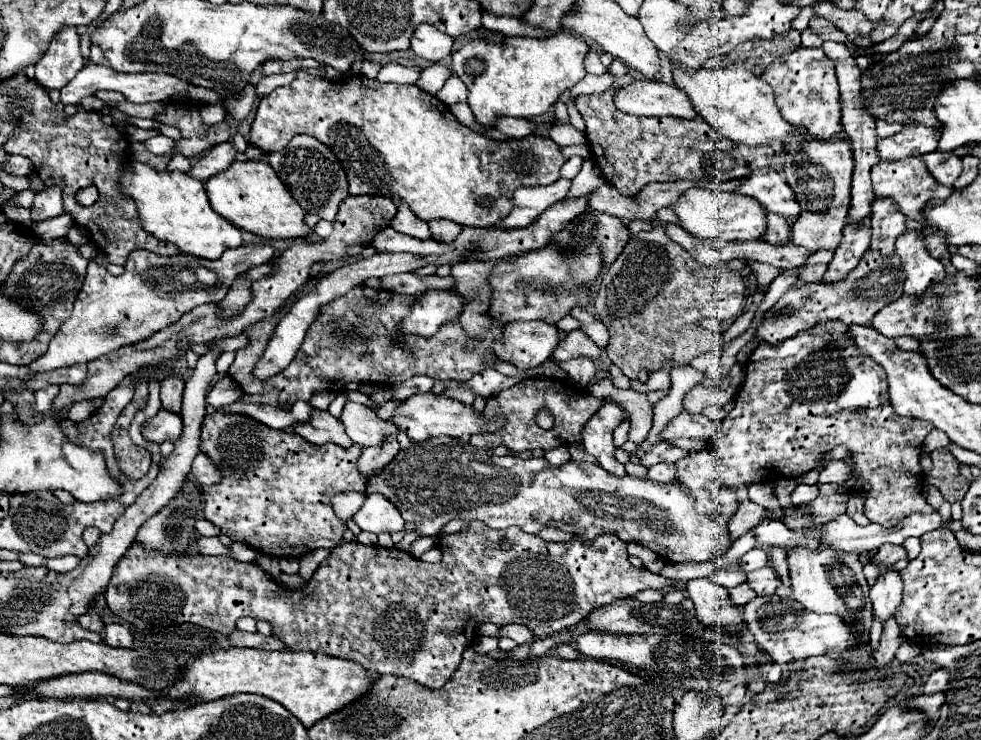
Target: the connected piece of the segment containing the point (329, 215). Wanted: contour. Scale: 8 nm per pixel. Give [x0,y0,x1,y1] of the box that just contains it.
[267,134,347,220]

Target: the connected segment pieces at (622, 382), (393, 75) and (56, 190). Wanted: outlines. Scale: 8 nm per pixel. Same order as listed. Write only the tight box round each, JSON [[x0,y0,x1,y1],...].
[[609,365,631,389],[377,64,419,84],[31,186,63,222]]

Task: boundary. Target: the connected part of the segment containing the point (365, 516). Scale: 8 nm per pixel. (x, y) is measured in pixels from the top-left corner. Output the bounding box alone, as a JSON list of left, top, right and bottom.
[353,494,405,534]

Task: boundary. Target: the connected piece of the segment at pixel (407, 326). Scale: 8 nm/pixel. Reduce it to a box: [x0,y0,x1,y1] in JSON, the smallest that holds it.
[401,290,463,338]

